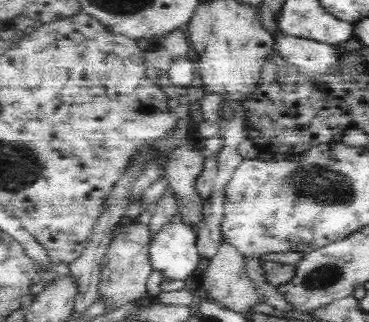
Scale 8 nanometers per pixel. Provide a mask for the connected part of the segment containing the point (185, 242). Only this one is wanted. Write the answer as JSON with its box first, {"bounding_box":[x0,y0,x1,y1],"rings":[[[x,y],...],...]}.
{"bounding_box":[149,217,200,281],"rings":[[[174,217],[172,223],[164,225],[149,248],[151,266],[162,271],[162,279],[185,281],[200,263],[196,246],[196,227],[188,225],[182,217]]]}

